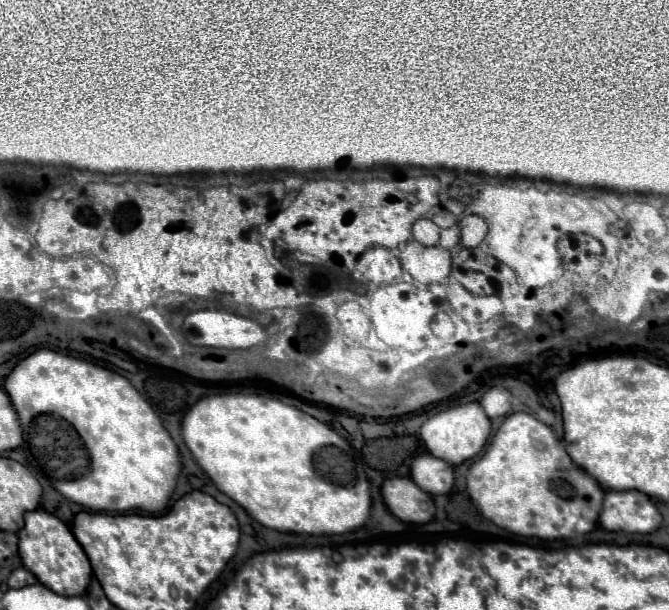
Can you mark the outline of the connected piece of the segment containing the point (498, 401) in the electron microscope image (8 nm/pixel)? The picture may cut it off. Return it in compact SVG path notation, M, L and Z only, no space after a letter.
M491 387L483 399L481 405L485 409L485 413L495 419L495 417L503 417L511 411L511 391L503 389L503 387Z

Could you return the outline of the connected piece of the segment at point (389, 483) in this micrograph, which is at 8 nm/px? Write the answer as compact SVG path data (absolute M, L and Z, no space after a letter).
M409 477L385 479L381 493L389 511L401 521L429 523L435 515L433 497L419 489Z

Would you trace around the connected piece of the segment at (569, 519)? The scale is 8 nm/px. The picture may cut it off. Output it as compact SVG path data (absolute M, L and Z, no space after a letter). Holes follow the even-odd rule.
M529 413L505 417L487 451L471 465L467 491L485 519L515 535L539 539L571 539L593 531L605 495L585 469L573 465L553 429ZM561 481L571 487L569 497L559 493Z

